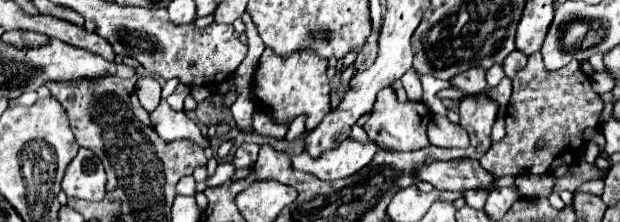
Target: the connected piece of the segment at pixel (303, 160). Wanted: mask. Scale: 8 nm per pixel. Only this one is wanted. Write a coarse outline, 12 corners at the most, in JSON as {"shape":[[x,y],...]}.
{"shape":[[346,138],[334,150],[312,158],[308,150],[292,158],[296,170],[320,180],[346,178],[364,168],[374,142]]}

